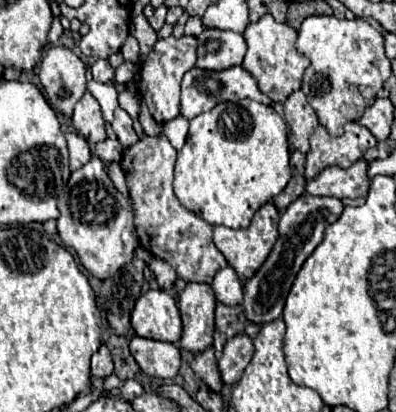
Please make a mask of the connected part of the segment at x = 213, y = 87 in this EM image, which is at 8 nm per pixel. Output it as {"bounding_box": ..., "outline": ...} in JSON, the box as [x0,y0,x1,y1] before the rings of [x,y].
{"bounding_box":[181,65,271,119],"outline":[[[241,65],[229,67],[225,71],[205,71],[205,69],[193,67],[193,69],[189,69],[185,73],[183,83],[181,83],[181,115],[185,119],[193,119],[193,117],[197,117],[203,111],[213,109],[219,103],[241,101],[241,99],[255,99],[259,103],[271,105],[271,99],[259,91],[255,79]]]}

